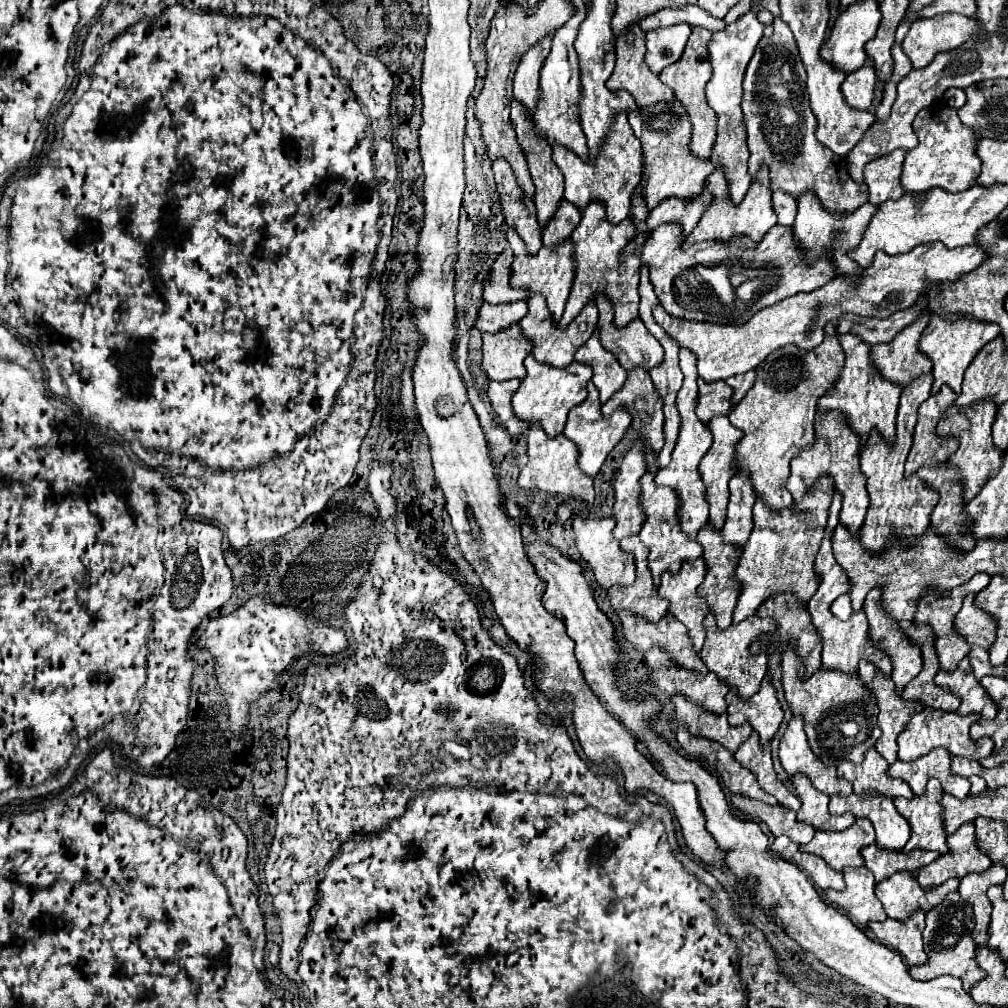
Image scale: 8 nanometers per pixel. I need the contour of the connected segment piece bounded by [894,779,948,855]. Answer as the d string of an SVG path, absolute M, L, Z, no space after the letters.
M930 779L924 795L912 799L894 799L894 805L908 819L912 835L902 851L912 851L916 847L938 851L940 855L948 853L946 831L942 827L942 787L938 779Z

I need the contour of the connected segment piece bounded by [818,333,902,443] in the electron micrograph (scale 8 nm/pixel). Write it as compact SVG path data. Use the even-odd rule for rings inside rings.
M844 333L838 339L846 353L846 363L838 379L834 381L834 387L822 399L818 399L818 407L844 411L848 415L850 427L860 435L862 443L866 443L872 427L876 427L882 433L882 437L888 443L892 443L896 435L896 411L898 411L902 387L892 387L894 383L886 383L886 379L882 379L878 371L874 371L874 363L870 363L870 345L862 337Z

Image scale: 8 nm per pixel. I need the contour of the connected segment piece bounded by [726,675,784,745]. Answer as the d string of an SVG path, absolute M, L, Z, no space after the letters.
M768 675L764 677L758 693L752 695L750 699L746 701L738 699L738 691L730 689L726 701L728 701L728 723L740 725L744 721L750 721L752 729L758 731L760 735L760 743L764 745L774 737L784 719L782 705L776 697L776 687L772 685L772 679Z

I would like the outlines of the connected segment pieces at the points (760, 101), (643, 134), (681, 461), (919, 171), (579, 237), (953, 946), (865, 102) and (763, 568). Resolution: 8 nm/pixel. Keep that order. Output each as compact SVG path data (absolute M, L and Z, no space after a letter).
M780 19L774 21L772 37L760 39L754 57L746 67L742 111L748 129L748 163L752 177L758 167L766 163L770 169L772 191L782 189L798 199L810 189L828 211L838 215L852 213L868 201L866 183L854 183L854 179L850 179L846 159L838 159L838 155L824 147L814 135L818 121L810 111L806 95L806 71L802 67L794 37L790 35L790 27L786 27Z
M656 103L654 107L638 107L634 115L628 115L634 135L640 139L644 149L644 175L648 177L644 187L644 201L650 209L654 209L666 197L680 197L684 201L694 199L706 185L706 177L716 171L710 159L698 159L690 155L688 143L692 135L692 123L686 115L682 103Z
M680 349L680 369L684 373L684 385L678 391L678 399L676 399L676 405L678 405L678 411L680 411L680 417L682 417L680 435L678 435L678 443L676 443L674 453L672 453L672 461L670 461L668 467L664 467L656 473L656 483L658 485L668 485L678 493L678 497L680 497L680 507L678 507L680 525L690 537L696 537L698 529L708 523L706 521L708 519L706 487L702 483L702 477L698 475L698 463L708 453L708 449L712 447L712 433L698 419L698 415L694 411L696 409L696 399L698 399L698 385L696 385L698 371L696 371L696 359L694 359L694 355L690 355L690 351Z
M938 101L928 109L920 111L912 125L920 143L918 147L908 151L904 161L900 183L906 189L906 193L922 193L932 187L958 193L958 191L966 191L976 183L980 171L980 159L976 155L978 139L970 127L962 125L956 109L948 107L944 101Z
M594 201L586 207L586 211L582 211L582 219L578 223L578 227L572 231L572 241L576 245L574 249L574 257L576 257L576 277L574 277L574 285L566 303L566 311L560 319L560 327L566 327L580 311L582 307L598 293L608 293L608 297L614 303L614 323L616 327L624 327L626 323L630 323L632 319L638 317L638 269L640 269L640 259L638 255L626 253L622 257L622 249L626 249L626 245L634 239L636 229L634 225L624 219L624 223L618 225L610 225L610 221L606 219L606 209L602 207L602 203Z
M958 891L946 895L946 899L938 907L932 907L926 913L926 929L922 933L922 941L924 941L924 951L928 953L928 961L924 965L908 969L914 979L924 981L940 975L952 975L952 977L960 977L966 985L972 985L976 979L984 979L986 973L976 963L976 947L972 939L972 927L974 927L972 915L974 913L970 903L966 903L958 895Z
M864 65L860 71L854 71L854 75L848 75L842 83L842 93L846 97L846 103L856 109L868 109L874 97L874 83L876 75L874 69Z
M818 479L818 483L814 483L814 491L802 499L802 511L794 511L794 503L786 511L770 511L766 503L756 499L754 529L742 547L742 557L736 569L736 579L742 583L742 595L734 611L734 623L754 615L756 609L774 593L792 593L800 601L806 601L810 595L814 595L818 589L814 557L824 535L832 495L834 487L830 487L830 479Z

